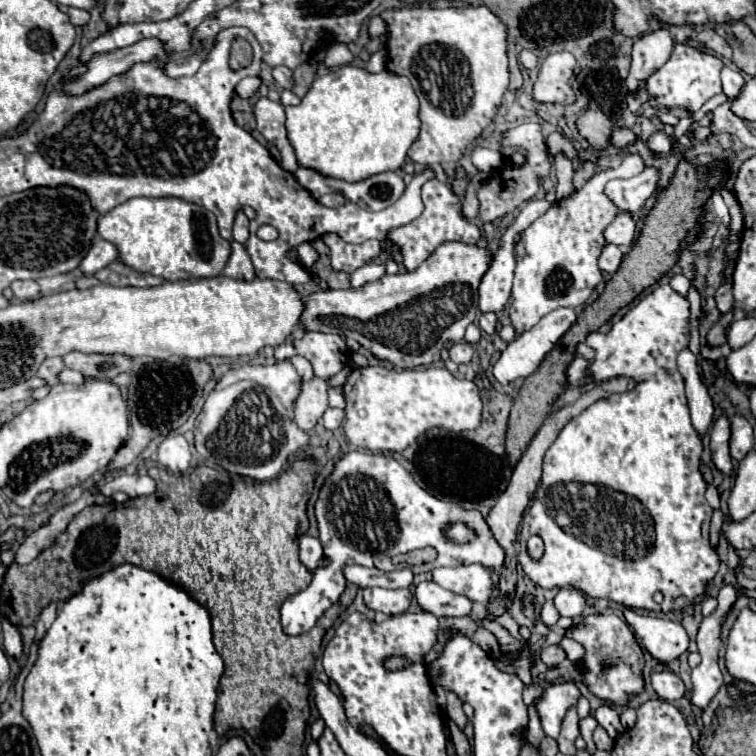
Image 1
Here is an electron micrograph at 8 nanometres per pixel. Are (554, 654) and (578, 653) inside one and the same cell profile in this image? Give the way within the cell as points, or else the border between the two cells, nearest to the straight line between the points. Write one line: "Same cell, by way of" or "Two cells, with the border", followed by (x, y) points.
Two cells, with the border (557, 642), (560, 644), (560, 647), (562, 647), (562, 649), (564, 649), (564, 651), (566, 652), (567, 658)

